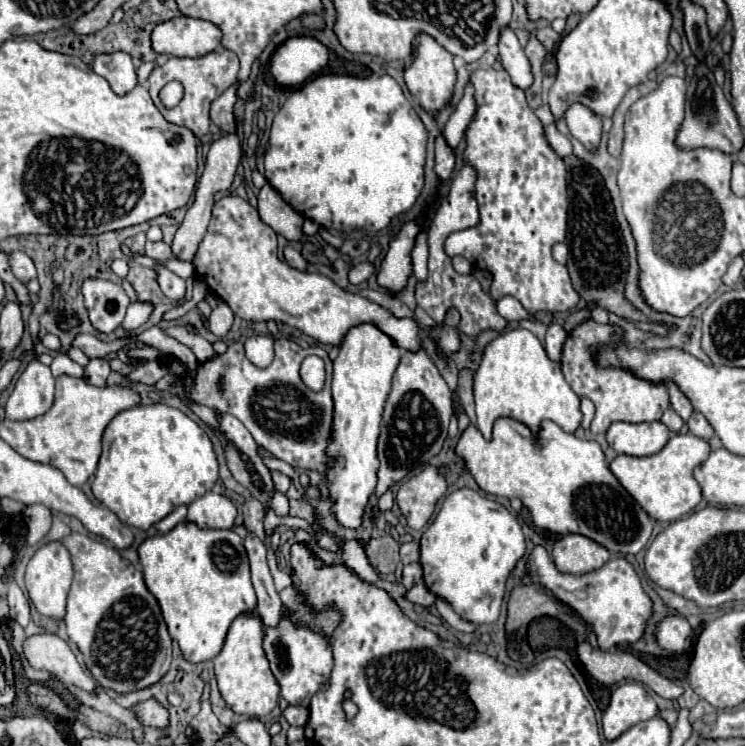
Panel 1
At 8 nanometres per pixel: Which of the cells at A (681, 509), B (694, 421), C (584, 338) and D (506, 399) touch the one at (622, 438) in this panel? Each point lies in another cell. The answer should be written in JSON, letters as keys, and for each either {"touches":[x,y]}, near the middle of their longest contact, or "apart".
{"A":{"touches":[649,454]},"B":"apart","C":{"touches":[631,422]},"D":"apart"}

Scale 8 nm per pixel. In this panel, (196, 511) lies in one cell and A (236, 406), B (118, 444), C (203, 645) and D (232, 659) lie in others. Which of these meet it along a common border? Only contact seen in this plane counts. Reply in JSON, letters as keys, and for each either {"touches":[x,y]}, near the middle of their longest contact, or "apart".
{"A":"apart","B":{"touches":[201,496]},"C":{"touches":[208,528]},"D":"apart"}

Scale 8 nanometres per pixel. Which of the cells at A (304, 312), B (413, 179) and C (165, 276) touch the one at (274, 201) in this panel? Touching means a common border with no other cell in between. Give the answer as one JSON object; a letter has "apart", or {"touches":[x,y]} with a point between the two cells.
{"A":{"touches":[264,223]},"B":{"touches":[284,199]},"C":"apart"}

